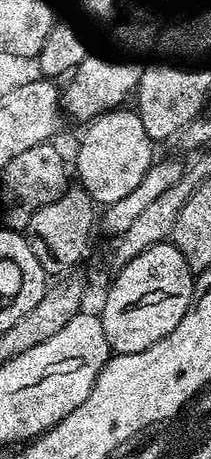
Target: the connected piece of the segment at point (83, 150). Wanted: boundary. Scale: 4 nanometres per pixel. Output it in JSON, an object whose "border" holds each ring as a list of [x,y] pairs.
{"border":[[[117,109],[115,111],[107,111],[106,114],[98,116],[87,127],[88,132],[80,139],[80,148],[76,151],[76,171],[74,167],[74,175],[80,178],[79,186],[92,198],[93,204],[107,205],[114,201],[122,201],[122,197],[126,197],[126,193],[134,193],[134,189],[138,189],[138,185],[142,181],[142,177],[146,177],[146,173],[152,168],[154,156],[152,156],[152,147],[154,141],[149,138],[146,133],[140,116],[135,110]]]}

